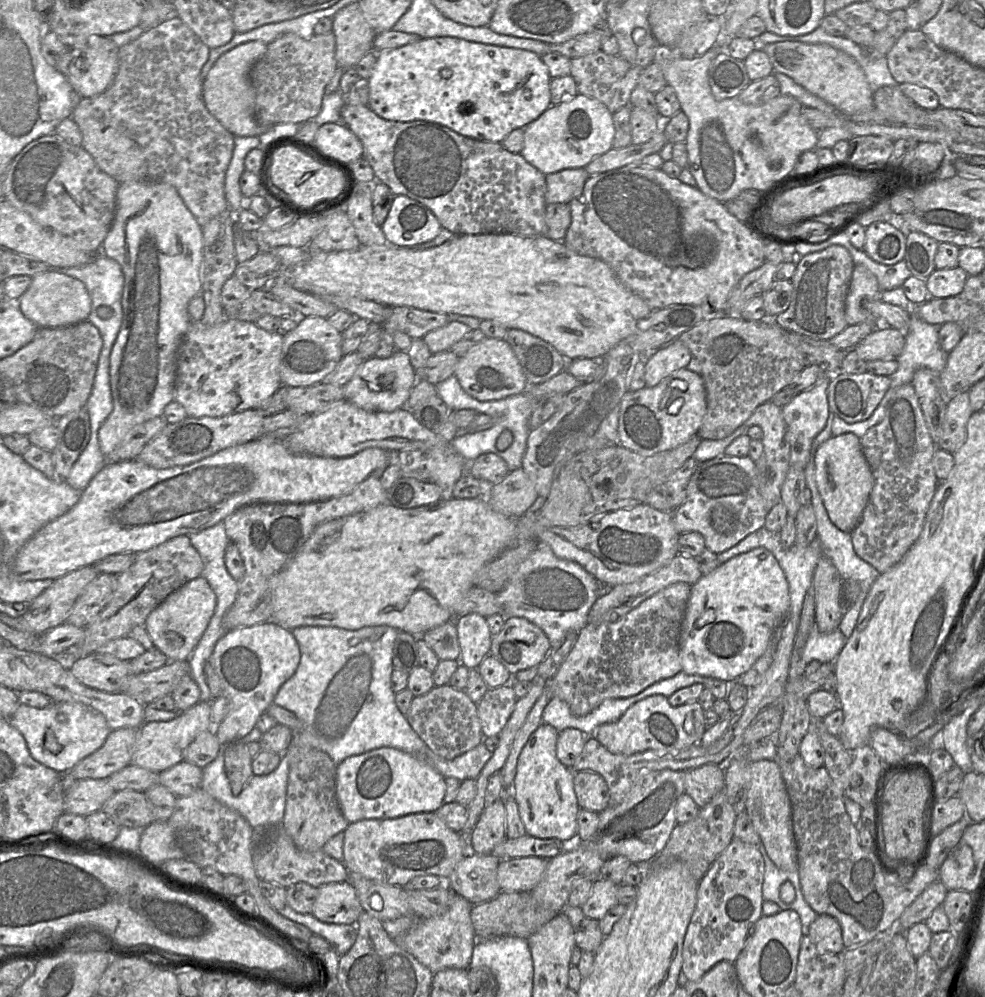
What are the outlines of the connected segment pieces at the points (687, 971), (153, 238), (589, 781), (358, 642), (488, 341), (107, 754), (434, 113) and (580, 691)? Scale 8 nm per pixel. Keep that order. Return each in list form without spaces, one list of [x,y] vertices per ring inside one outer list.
[[[733,838],[699,881],[697,903],[688,924],[682,948],[681,972],[688,981],[699,981],[713,966],[721,961],[735,963],[754,924],[762,916],[764,870],[764,860],[758,848],[755,845]]]
[[[127,181],[119,183],[114,220],[100,251],[117,261],[124,274],[123,319],[110,355],[113,410],[98,431],[100,450],[106,457],[134,426],[162,416],[165,406],[175,399],[178,350],[192,322],[188,304],[202,290],[202,226],[174,186],[159,181]]]
[[[580,771],[574,774],[574,791],[581,809],[600,813],[609,803],[606,781],[596,772]]]
[[[388,625],[362,627],[348,630],[333,626],[300,626],[291,630],[300,649],[300,662],[295,673],[285,681],[277,692],[273,702],[292,711],[301,721],[298,732],[301,746],[308,746],[327,753],[336,765],[346,758],[365,752],[392,747],[412,754],[430,764],[446,781],[444,804],[455,802],[462,781],[476,780],[492,753],[483,741],[475,748],[451,760],[435,754],[418,736],[409,724],[406,716],[395,703],[395,694],[391,687],[391,675],[394,669],[392,650],[398,629]]]
[[[485,337],[458,360],[454,376],[461,387],[480,401],[499,400],[522,393],[530,385],[511,346],[505,339]]]
[[[138,728],[112,730],[104,744],[77,763],[68,775],[72,780],[108,779],[131,764]]]
[[[456,37],[425,38],[377,52],[377,60],[368,80],[368,106],[375,114],[389,121],[434,122],[474,140],[501,143],[513,130],[526,127],[552,105],[551,80],[548,67],[536,53]]]
[[[673,583],[644,600],[615,622],[587,624],[579,633],[568,656],[552,679],[547,682],[553,697],[564,701],[575,716],[584,716],[596,709],[606,699],[634,696],[660,680],[682,671],[679,639],[691,585]]]

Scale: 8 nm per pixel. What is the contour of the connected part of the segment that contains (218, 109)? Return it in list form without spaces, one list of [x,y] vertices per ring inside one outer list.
[[[260,41],[242,43],[222,54],[209,70],[202,85],[207,110],[234,136],[258,136],[272,126],[264,126],[255,115],[255,90],[249,78],[252,66],[266,53],[268,44]]]

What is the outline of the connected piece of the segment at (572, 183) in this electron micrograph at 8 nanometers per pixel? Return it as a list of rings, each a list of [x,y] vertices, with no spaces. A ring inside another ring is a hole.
[[[584,167],[545,175],[545,203],[569,203],[579,196],[589,175]]]

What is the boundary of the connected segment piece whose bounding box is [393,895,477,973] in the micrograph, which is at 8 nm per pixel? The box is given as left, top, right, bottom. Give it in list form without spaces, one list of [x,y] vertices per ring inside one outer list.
[[[456,895],[444,915],[417,919],[413,927],[393,940],[432,973],[447,968],[468,969],[477,941],[471,922],[472,905],[463,896]]]

